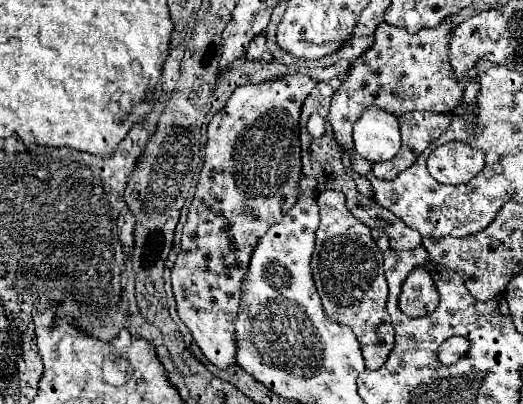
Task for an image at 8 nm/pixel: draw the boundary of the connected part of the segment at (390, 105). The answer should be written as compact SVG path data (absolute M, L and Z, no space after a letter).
M442 21L434 29L422 29L410 35L402 28L383 22L375 32L375 43L354 61L348 79L340 87L352 87L352 91L342 91L342 105L332 105L330 125L334 129L334 141L342 151L342 163L348 175L356 183L356 191L372 197L372 185L362 175L356 175L352 167L352 123L368 105L380 105L382 109L394 113L396 117L408 111L454 111L464 95L464 87L470 79L478 79L478 71L470 69L462 83L456 81L448 65L448 41L450 41L450 21Z

